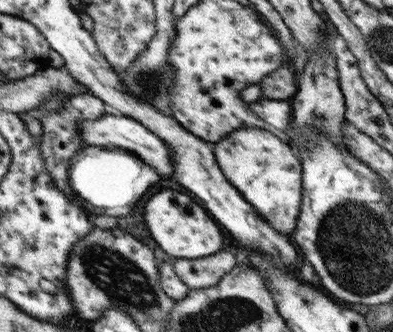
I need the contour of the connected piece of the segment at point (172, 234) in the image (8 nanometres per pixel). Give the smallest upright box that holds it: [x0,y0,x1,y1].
[143,189,225,259]

